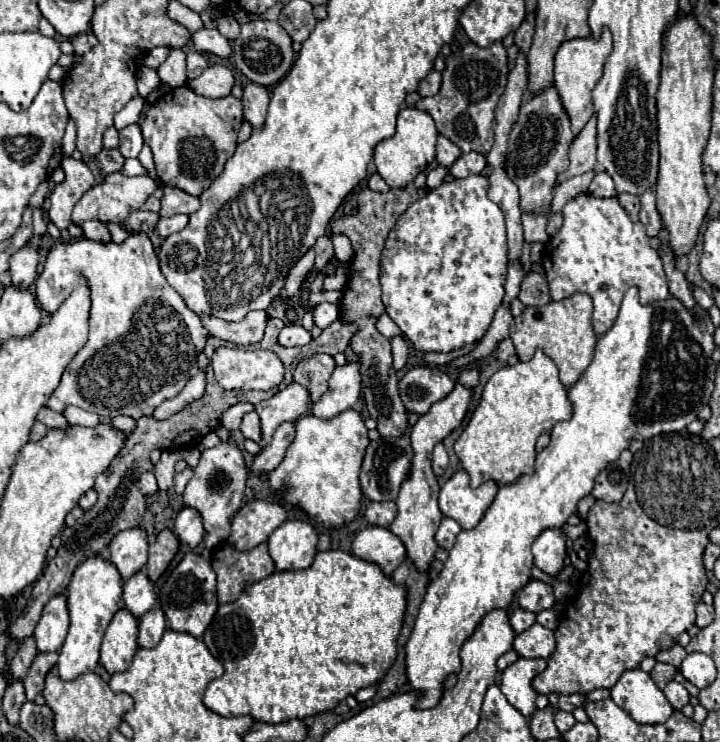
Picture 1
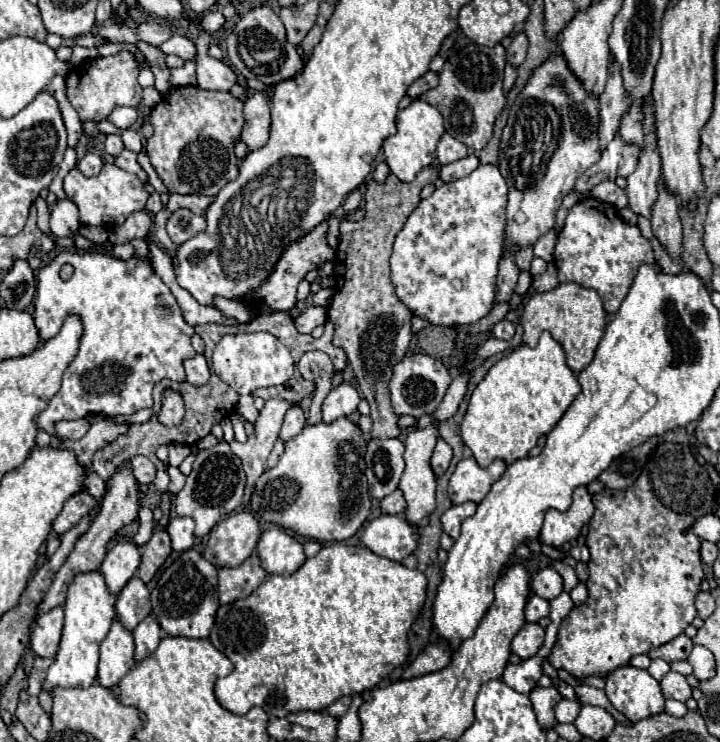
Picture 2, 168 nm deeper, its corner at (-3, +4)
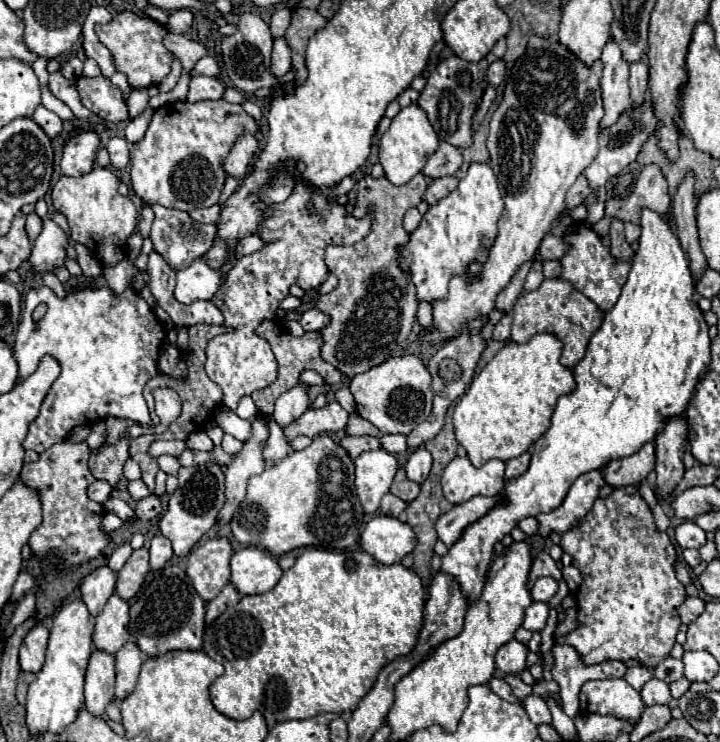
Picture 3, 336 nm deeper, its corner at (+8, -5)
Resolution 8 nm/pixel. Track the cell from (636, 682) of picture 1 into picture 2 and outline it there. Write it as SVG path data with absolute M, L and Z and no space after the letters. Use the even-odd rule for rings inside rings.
M620 666L610 672L604 682L604 692L610 704L632 722L660 714L664 710L660 684L648 674L648 670Z

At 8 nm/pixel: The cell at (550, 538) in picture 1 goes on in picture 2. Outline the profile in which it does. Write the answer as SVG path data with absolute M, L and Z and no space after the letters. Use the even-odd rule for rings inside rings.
M578 486L574 490L574 500L566 512L548 510L544 518L544 526L540 530L540 540L548 546L560 548L564 542L578 538L584 524L590 522L594 514L592 494L586 486Z

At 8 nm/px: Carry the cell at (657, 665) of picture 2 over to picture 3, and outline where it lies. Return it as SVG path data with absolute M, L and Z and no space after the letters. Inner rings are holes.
M629 667L627 675L625 675L625 681L639 691L651 677L653 677L653 673L647 667Z

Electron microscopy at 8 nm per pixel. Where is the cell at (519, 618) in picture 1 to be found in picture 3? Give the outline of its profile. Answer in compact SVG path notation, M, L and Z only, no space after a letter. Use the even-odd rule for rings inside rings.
M531 603L525 611L523 627L527 631L541 631L545 627L547 615L549 615L549 605L547 603Z

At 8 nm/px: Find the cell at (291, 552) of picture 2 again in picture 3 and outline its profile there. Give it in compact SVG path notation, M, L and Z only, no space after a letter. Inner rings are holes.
M245 547L231 559L231 583L241 595L271 591L283 575L277 559L257 547Z

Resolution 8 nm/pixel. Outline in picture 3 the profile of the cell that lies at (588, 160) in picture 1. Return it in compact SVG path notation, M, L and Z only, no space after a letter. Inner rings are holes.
M613 41L605 45L601 63L603 63L603 75L599 85L601 85L605 117L601 119L599 129L609 129L631 107L629 83L627 83L629 65L621 59L621 51Z

